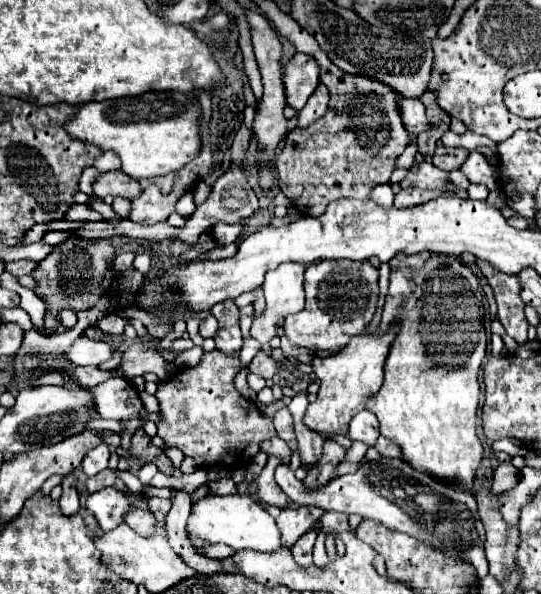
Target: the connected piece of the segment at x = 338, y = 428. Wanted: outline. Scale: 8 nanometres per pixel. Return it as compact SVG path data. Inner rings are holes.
M390 329L388 333L362 333L350 339L350 343L332 357L314 357L312 371L320 379L320 391L314 403L308 405L304 413L304 425L322 437L330 435L346 435L350 419L366 407L366 401L378 393L384 377L384 361L388 355L388 347L396 337L398 329Z

